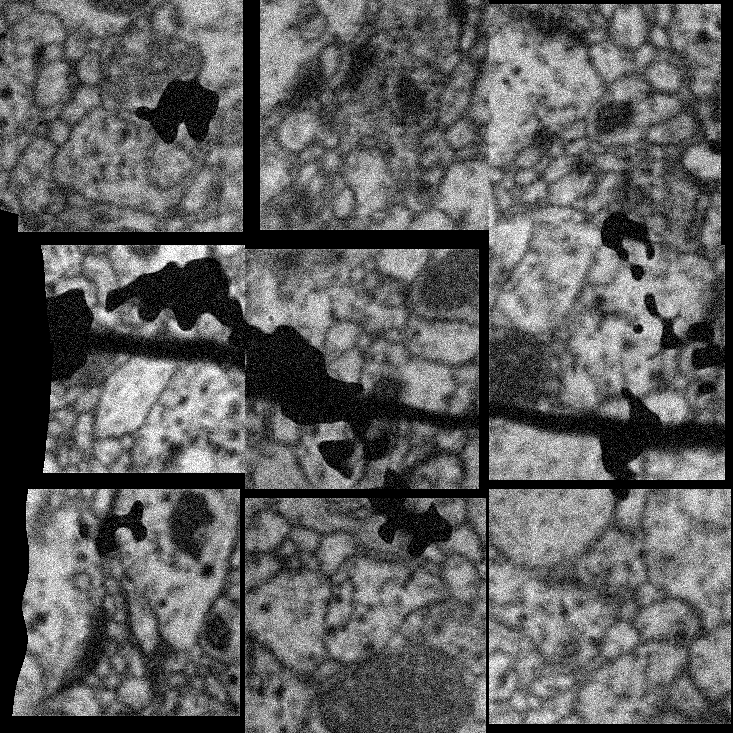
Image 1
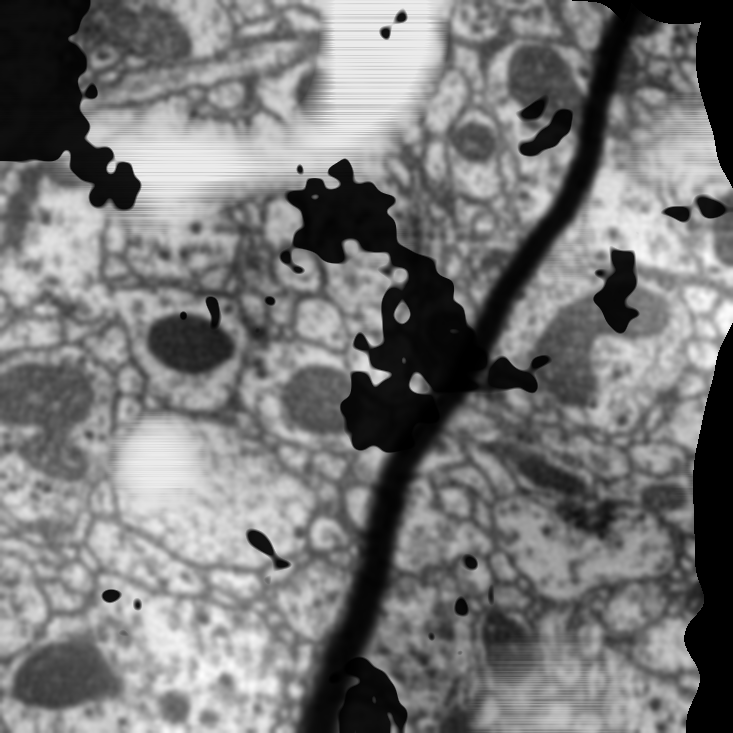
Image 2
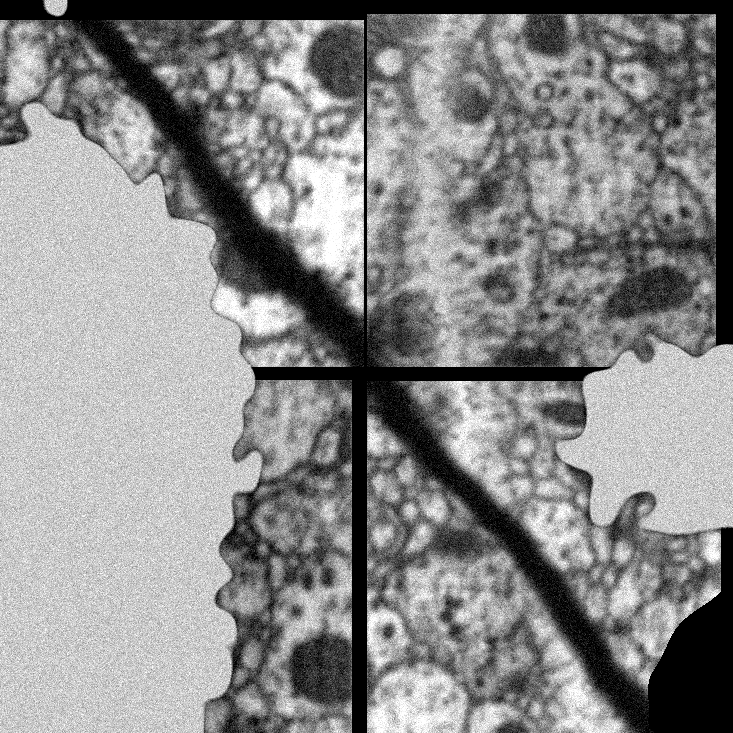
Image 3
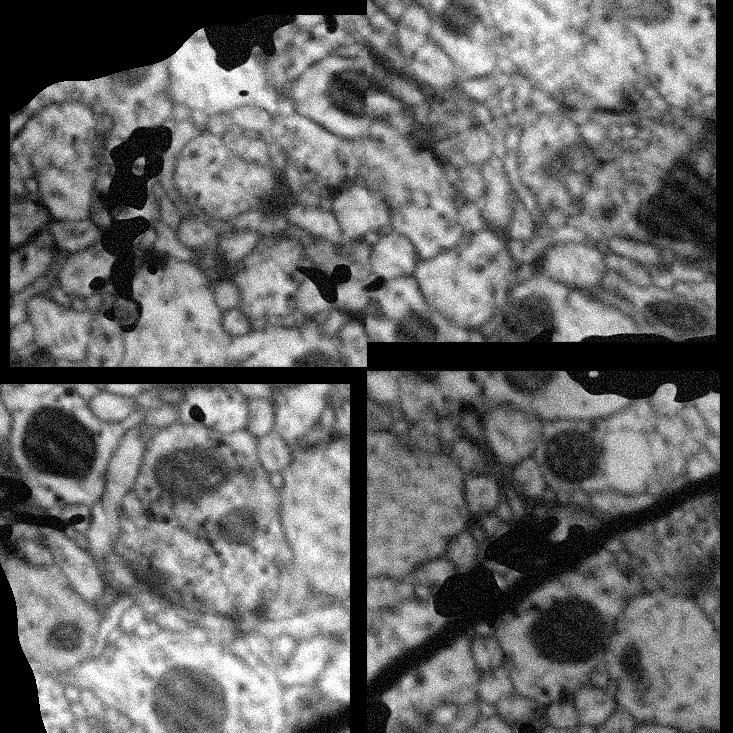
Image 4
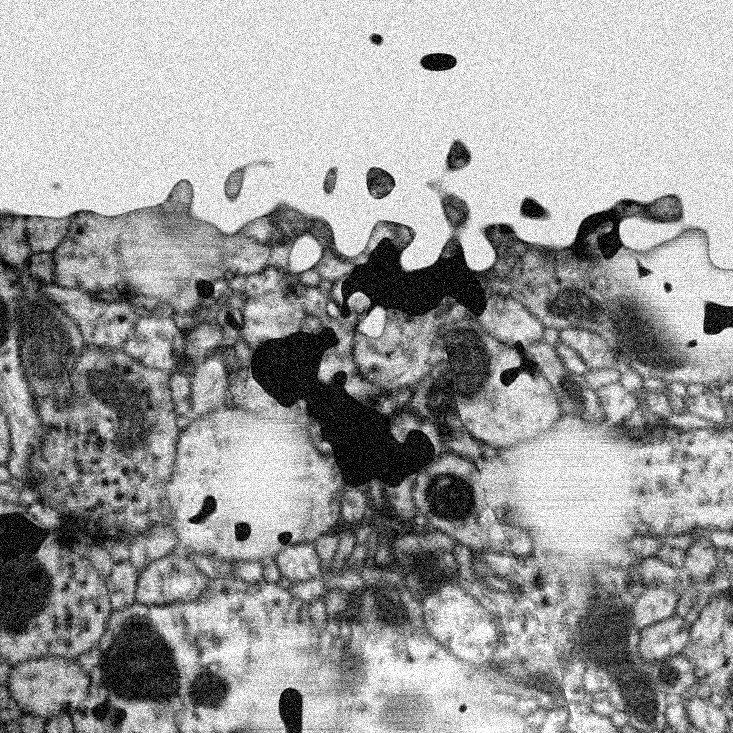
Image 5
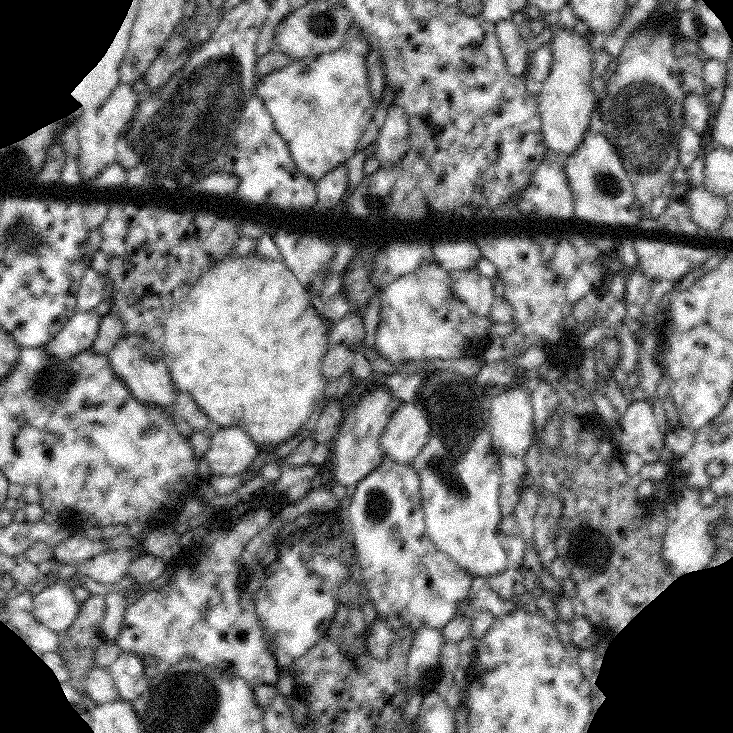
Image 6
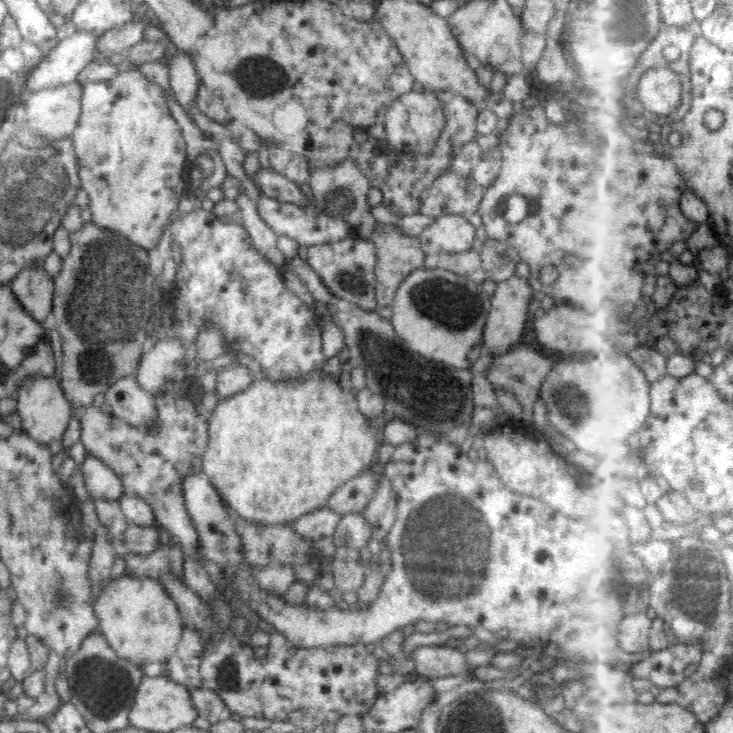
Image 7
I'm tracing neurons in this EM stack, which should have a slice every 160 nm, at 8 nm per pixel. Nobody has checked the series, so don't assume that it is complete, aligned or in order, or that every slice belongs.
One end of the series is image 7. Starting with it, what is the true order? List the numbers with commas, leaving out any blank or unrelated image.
7, 1, 6, 5, 4, 2, 3

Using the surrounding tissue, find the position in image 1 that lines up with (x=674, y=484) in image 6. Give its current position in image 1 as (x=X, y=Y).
(x=305, y=74)

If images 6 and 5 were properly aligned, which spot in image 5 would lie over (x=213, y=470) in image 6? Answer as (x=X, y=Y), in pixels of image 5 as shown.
(x=310, y=596)

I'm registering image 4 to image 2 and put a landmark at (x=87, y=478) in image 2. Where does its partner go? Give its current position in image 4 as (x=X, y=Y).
(x=255, y=538)

